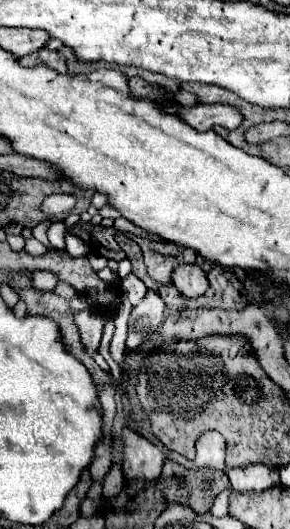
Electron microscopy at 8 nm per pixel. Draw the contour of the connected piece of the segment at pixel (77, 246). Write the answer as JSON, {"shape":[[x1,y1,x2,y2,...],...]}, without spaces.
{"shape":[[66,234,66,252,72,256,86,256,88,254,88,246,84,244,84,240,80,240,74,234]]}

